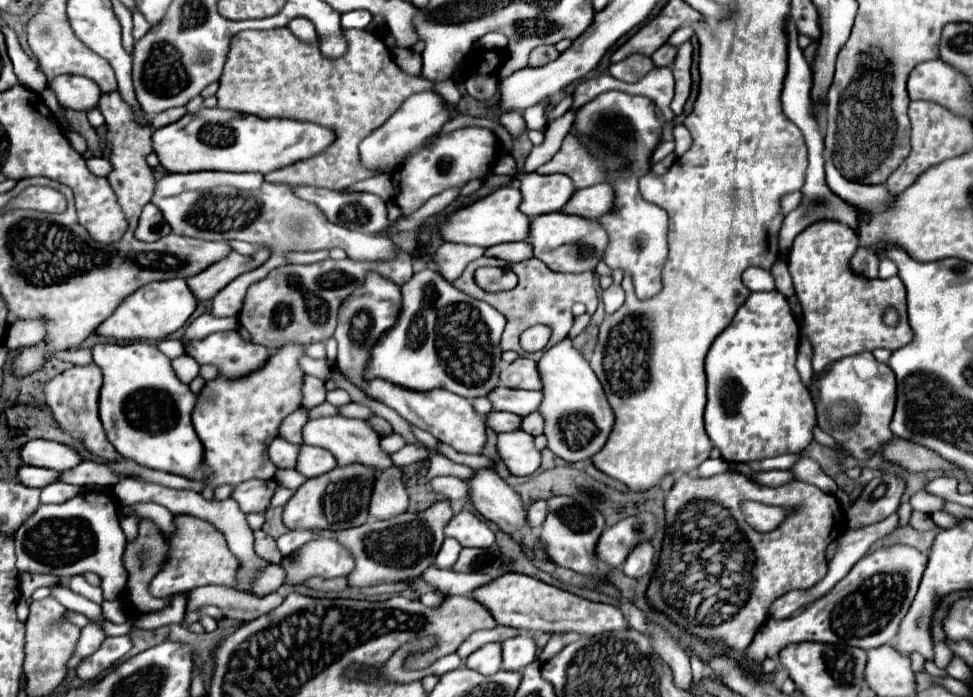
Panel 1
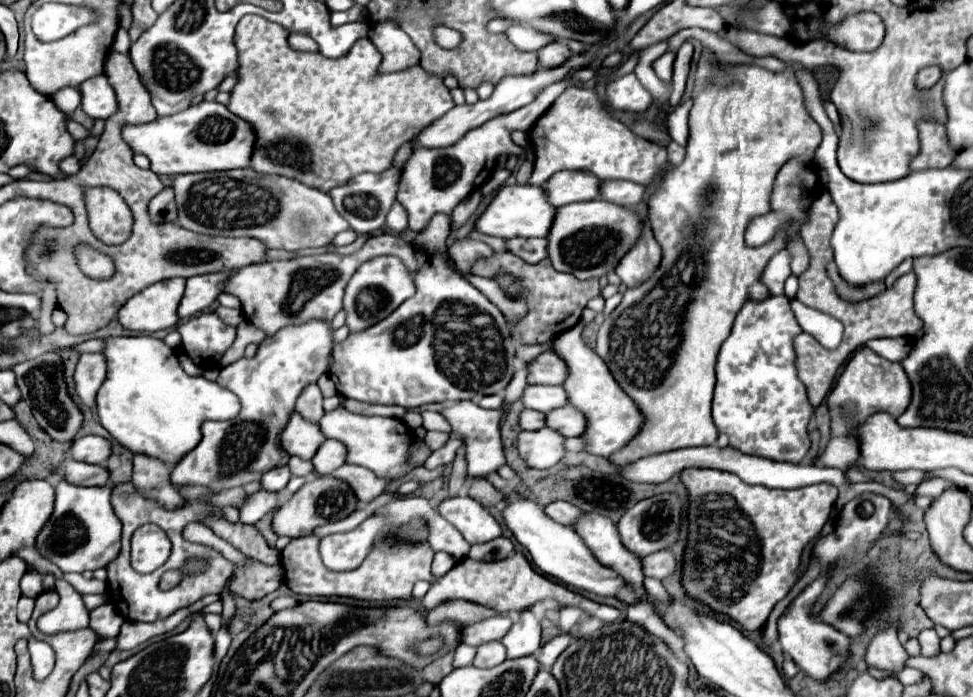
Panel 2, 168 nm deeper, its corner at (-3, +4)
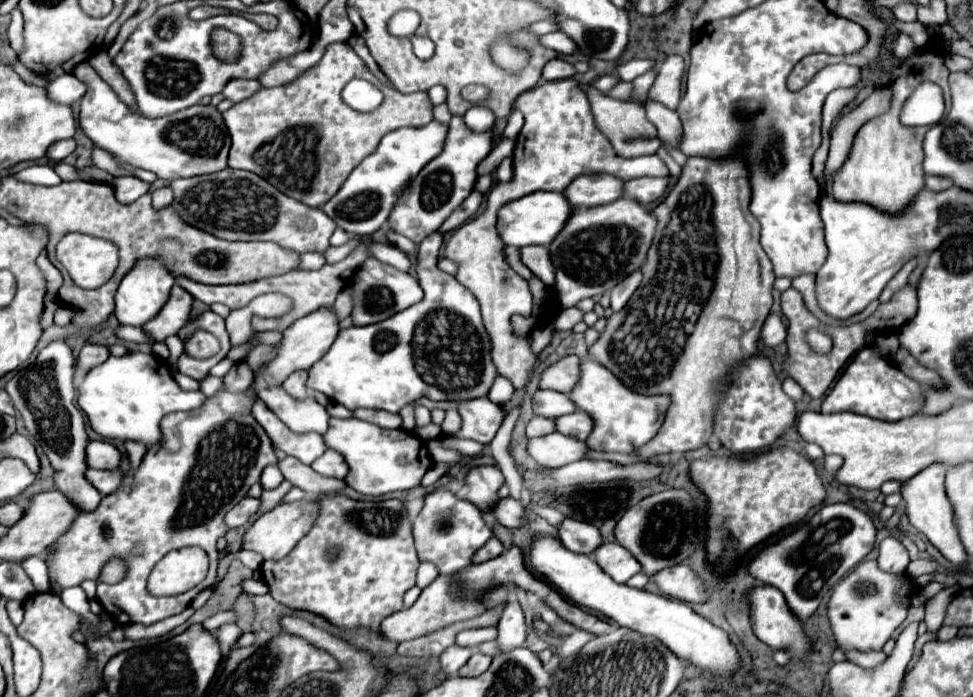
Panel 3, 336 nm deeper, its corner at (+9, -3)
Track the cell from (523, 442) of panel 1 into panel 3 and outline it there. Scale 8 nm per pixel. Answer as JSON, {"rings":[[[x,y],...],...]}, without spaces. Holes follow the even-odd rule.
{"rings":[[[550,433],[544,437],[530,439],[528,453],[536,459],[540,467],[554,469],[584,459],[588,453],[588,445],[586,441],[578,441],[562,433]]]}

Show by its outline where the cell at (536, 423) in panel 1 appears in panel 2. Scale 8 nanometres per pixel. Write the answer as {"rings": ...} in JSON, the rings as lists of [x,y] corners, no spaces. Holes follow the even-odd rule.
{"rings":[[[570,404],[546,414],[546,426],[558,430],[562,436],[580,436],[586,428],[584,416]]]}

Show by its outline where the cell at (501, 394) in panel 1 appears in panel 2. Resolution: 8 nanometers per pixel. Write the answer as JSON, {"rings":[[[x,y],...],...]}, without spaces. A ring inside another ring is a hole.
{"rings":[[[526,386],[522,392],[524,408],[538,410],[542,414],[566,406],[566,392],[562,386]]]}

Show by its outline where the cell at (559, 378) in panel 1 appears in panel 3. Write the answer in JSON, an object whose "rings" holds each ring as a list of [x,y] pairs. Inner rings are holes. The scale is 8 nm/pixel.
{"rings":[[[592,359],[582,361],[580,381],[578,387],[574,387],[574,391],[570,393],[570,399],[574,399],[578,409],[592,415],[596,423],[592,435],[586,439],[586,443],[590,443],[590,449],[618,453],[632,453],[638,447],[646,445],[658,433],[670,405],[668,395],[640,395],[614,379],[614,375],[610,375],[606,367]]]}

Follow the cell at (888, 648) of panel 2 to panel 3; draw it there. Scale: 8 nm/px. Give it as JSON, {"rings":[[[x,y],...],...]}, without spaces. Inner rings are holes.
{"rings":[[[876,561],[858,563],[856,569],[834,587],[828,601],[828,619],[838,645],[844,649],[880,651],[890,635],[898,629],[898,625],[902,625],[906,619],[908,607],[898,605],[896,601],[896,591],[906,583],[908,575],[886,573],[878,567]]]}

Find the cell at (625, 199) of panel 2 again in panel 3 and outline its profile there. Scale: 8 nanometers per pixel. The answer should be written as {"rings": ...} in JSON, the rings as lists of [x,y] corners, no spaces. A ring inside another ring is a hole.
{"rings":[[[640,177],[626,183],[626,195],[638,199],[640,203],[658,201],[668,189],[670,177]]]}

